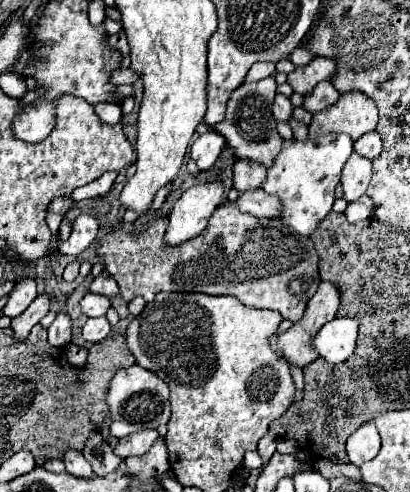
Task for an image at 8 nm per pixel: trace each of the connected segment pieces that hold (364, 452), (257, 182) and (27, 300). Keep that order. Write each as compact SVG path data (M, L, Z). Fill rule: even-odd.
M368 421L358 431L354 431L354 435L348 437L346 453L348 453L350 463L360 467L362 463L366 463L366 461L374 459L374 455L378 455L378 447L380 447L380 435L374 427L374 421Z
M238 159L234 163L234 189L236 191L254 191L262 187L262 179L266 179L266 167L250 161L250 159Z
M28 279L30 283L16 283L16 287L10 291L10 299L8 299L8 305L4 307L4 315L8 317L18 317L22 315L28 305L36 299L36 283L32 283L32 279Z

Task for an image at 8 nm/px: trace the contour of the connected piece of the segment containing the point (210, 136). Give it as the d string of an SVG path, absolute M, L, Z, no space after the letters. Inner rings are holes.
M208 131L194 141L190 149L190 157L194 159L200 171L206 171L216 163L224 145L226 145L226 139L222 139L222 135L218 135L216 131Z

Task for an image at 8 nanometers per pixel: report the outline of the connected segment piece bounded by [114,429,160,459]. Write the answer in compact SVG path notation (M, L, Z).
M156 429L138 431L138 433L130 435L130 437L118 439L118 443L116 443L116 447L114 447L114 453L116 453L118 457L122 457L122 459L126 459L126 457L130 457L130 455L144 455L158 437L160 437L160 435L158 435Z

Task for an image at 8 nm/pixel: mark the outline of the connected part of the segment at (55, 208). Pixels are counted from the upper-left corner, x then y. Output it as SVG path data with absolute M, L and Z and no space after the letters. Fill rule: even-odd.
M59 197L55 199L49 204L48 211L51 213L62 213L63 215L66 215L72 209L72 203L74 203L74 201L70 199L70 197Z

